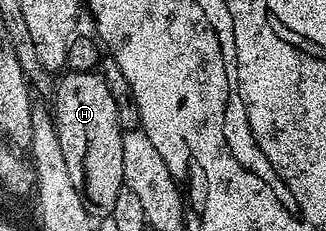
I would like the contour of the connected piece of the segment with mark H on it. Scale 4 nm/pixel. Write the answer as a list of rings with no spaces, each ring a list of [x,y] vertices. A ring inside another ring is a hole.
[[[66,71],[56,81],[53,102],[51,108],[55,113],[59,140],[65,140],[65,144],[89,144],[89,160],[85,160],[85,180],[89,180],[89,197],[85,202],[93,200],[93,214],[113,213],[115,198],[119,195],[119,190],[125,187],[123,178],[125,132],[115,110],[115,98],[111,98],[111,90],[107,90],[107,82],[101,77],[100,71]]]

